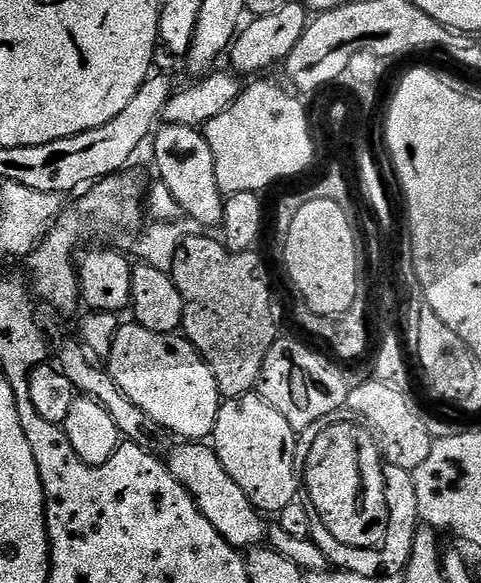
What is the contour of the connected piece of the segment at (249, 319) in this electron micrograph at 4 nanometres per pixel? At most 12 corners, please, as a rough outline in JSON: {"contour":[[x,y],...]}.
{"contour":[[187,236],[170,275],[221,397],[281,335],[256,250]]}

